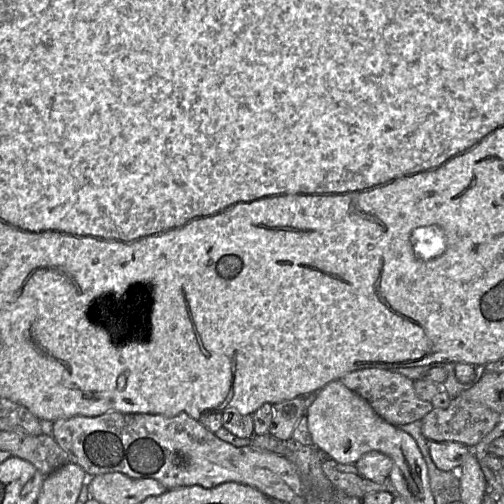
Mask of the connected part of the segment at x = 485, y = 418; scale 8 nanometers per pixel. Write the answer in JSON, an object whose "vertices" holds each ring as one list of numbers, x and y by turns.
{"vertices":[[457,396,451,399,447,408,433,408,424,416,421,419,421,431,428,441,455,441,467,446,470,450,491,432,499,420,499,415,486,406]]}

